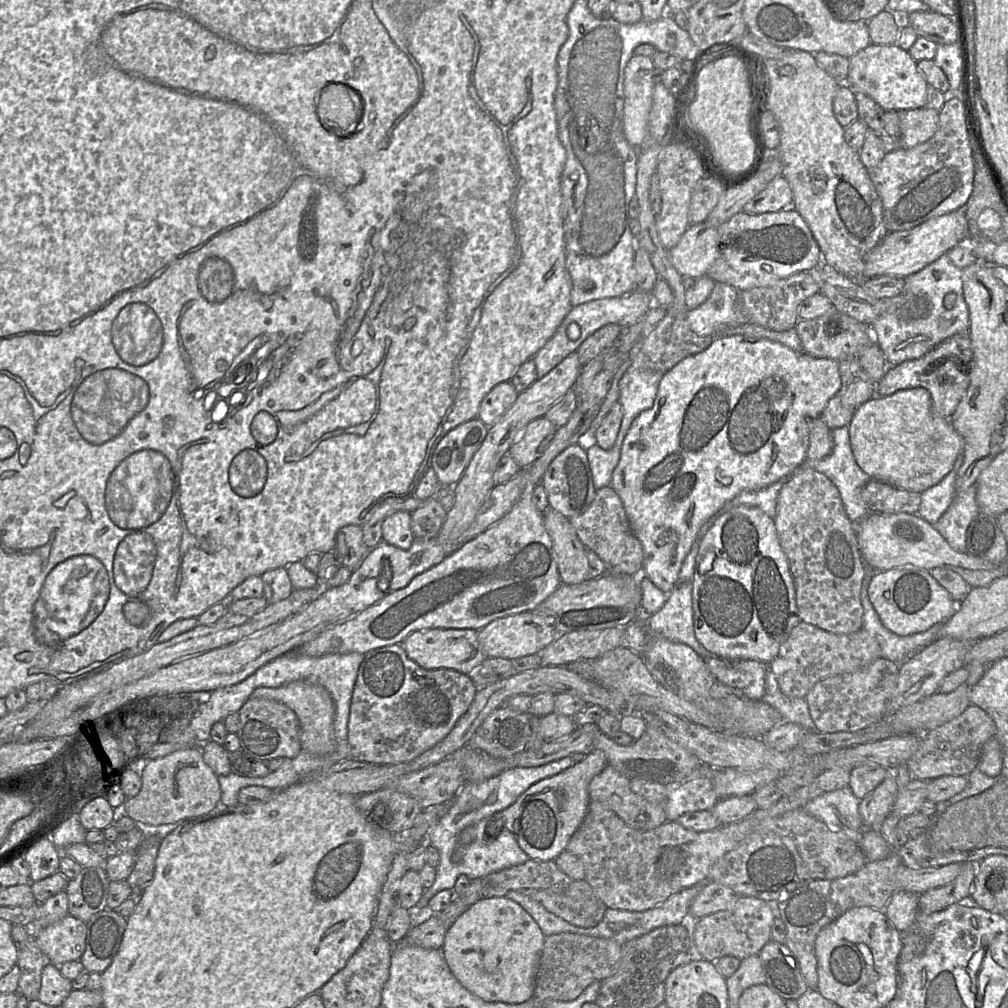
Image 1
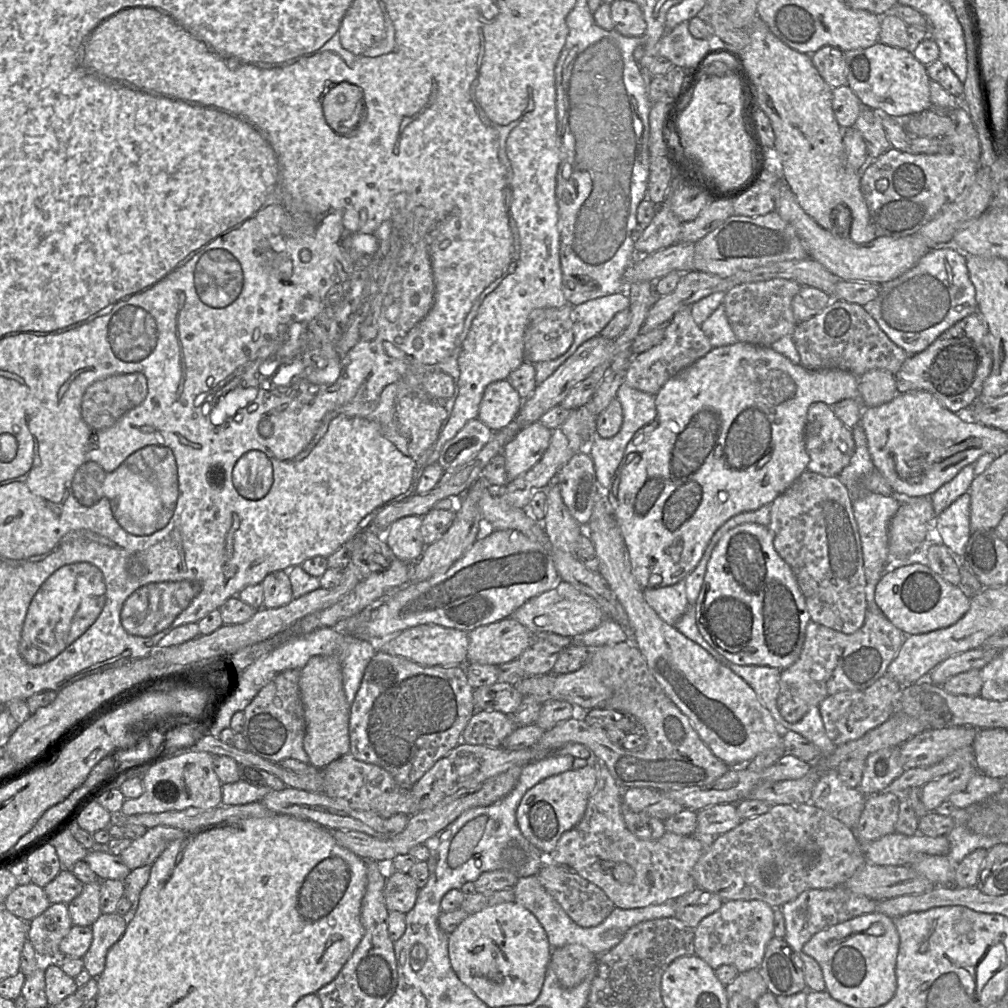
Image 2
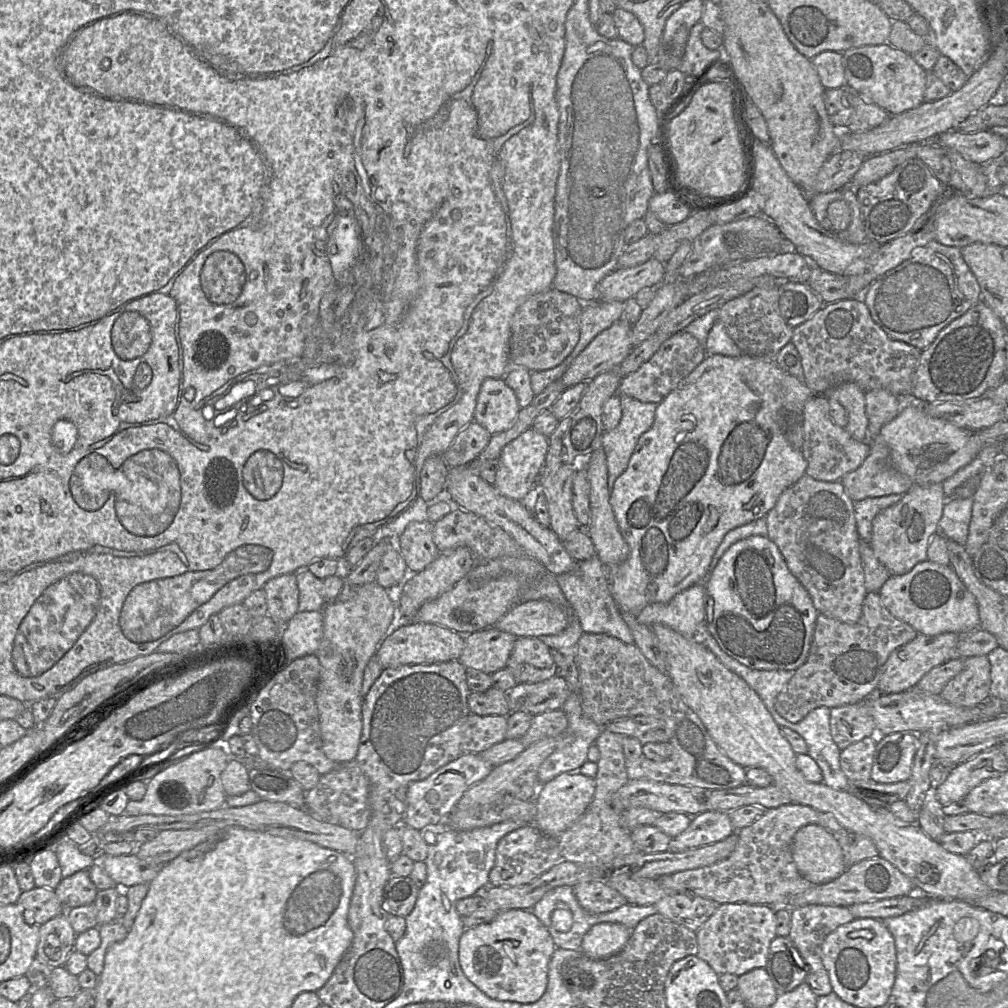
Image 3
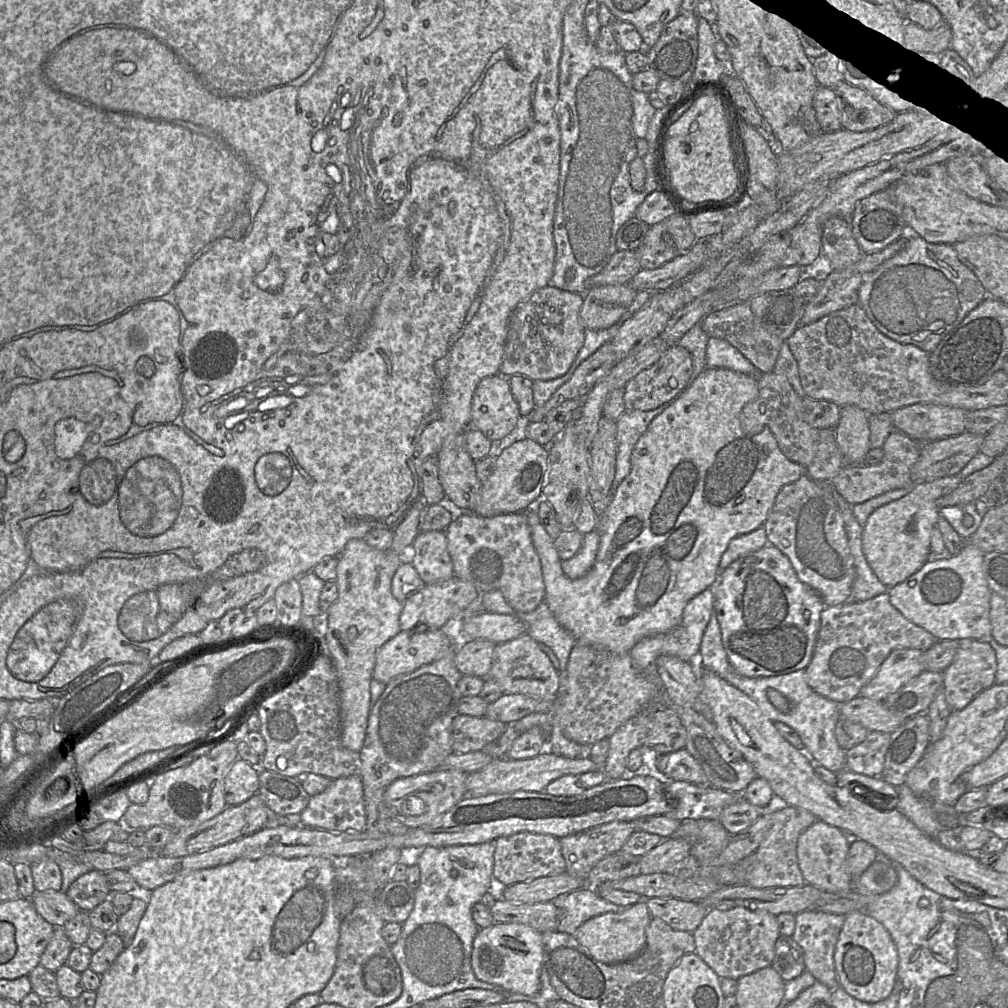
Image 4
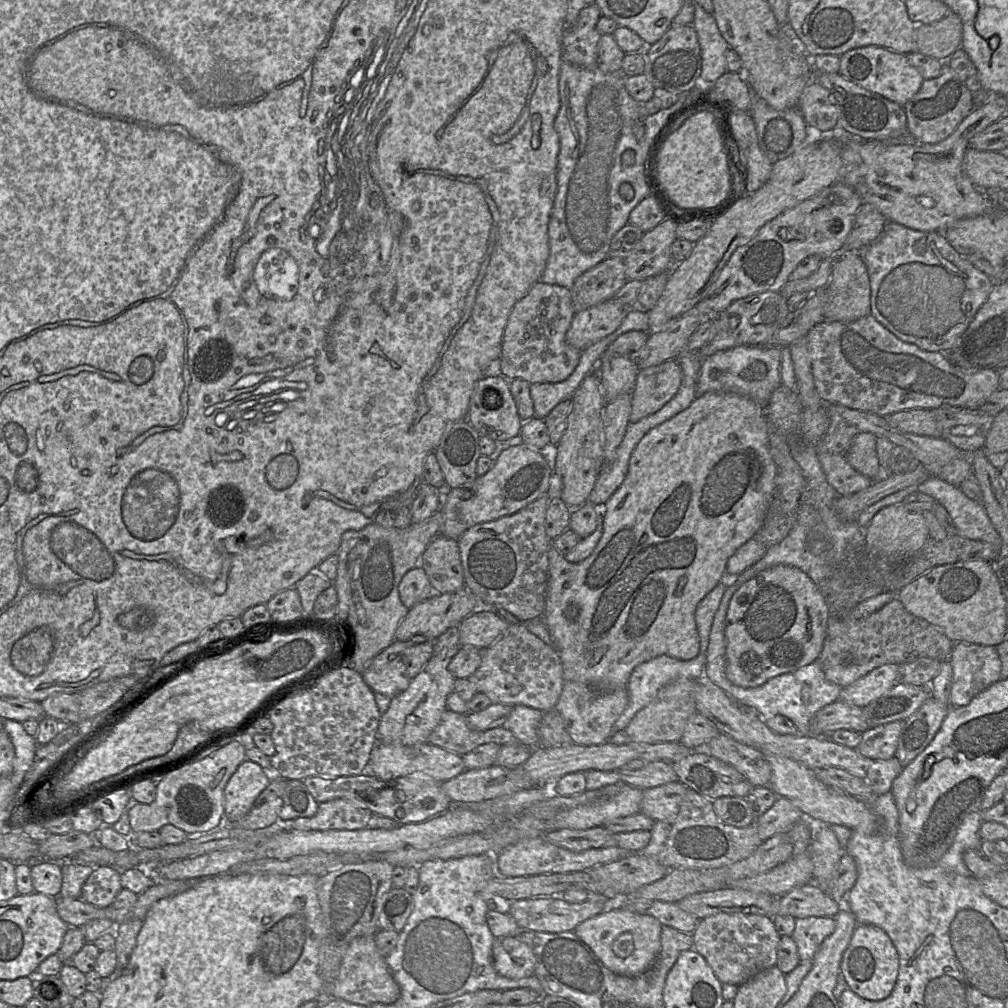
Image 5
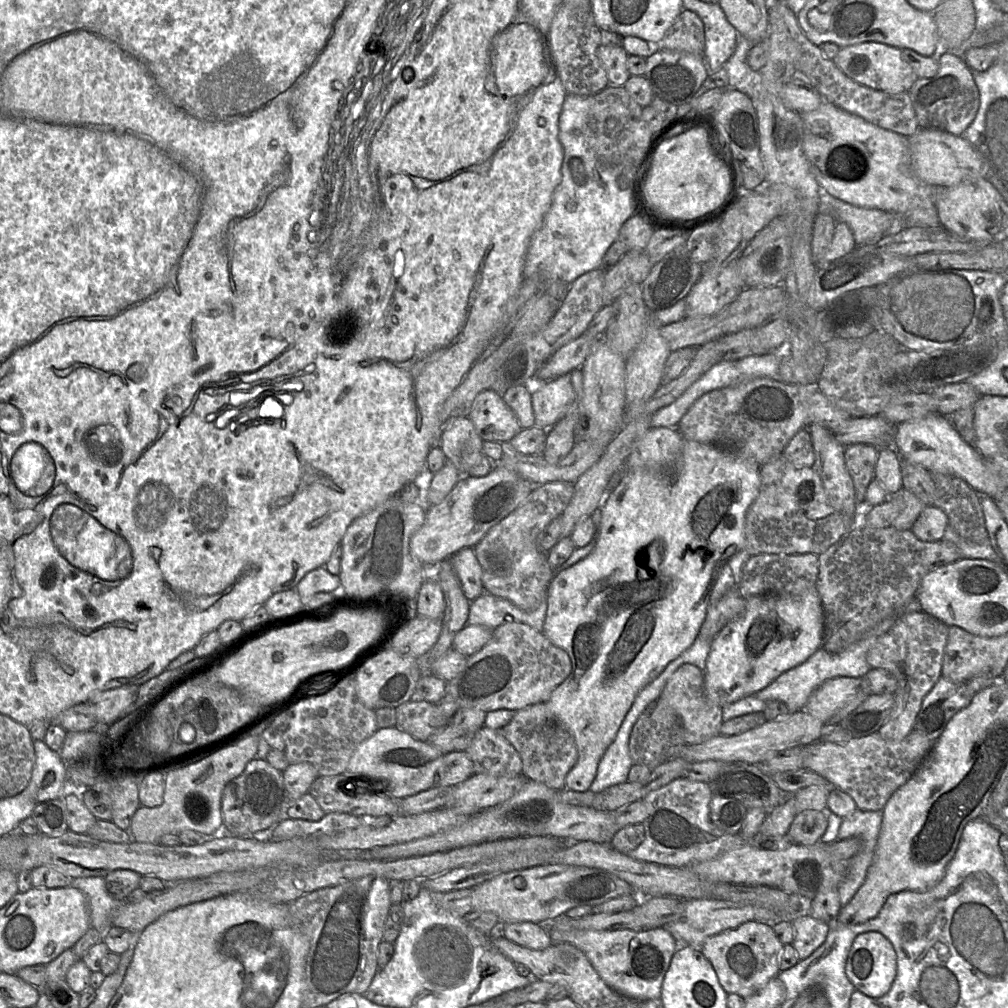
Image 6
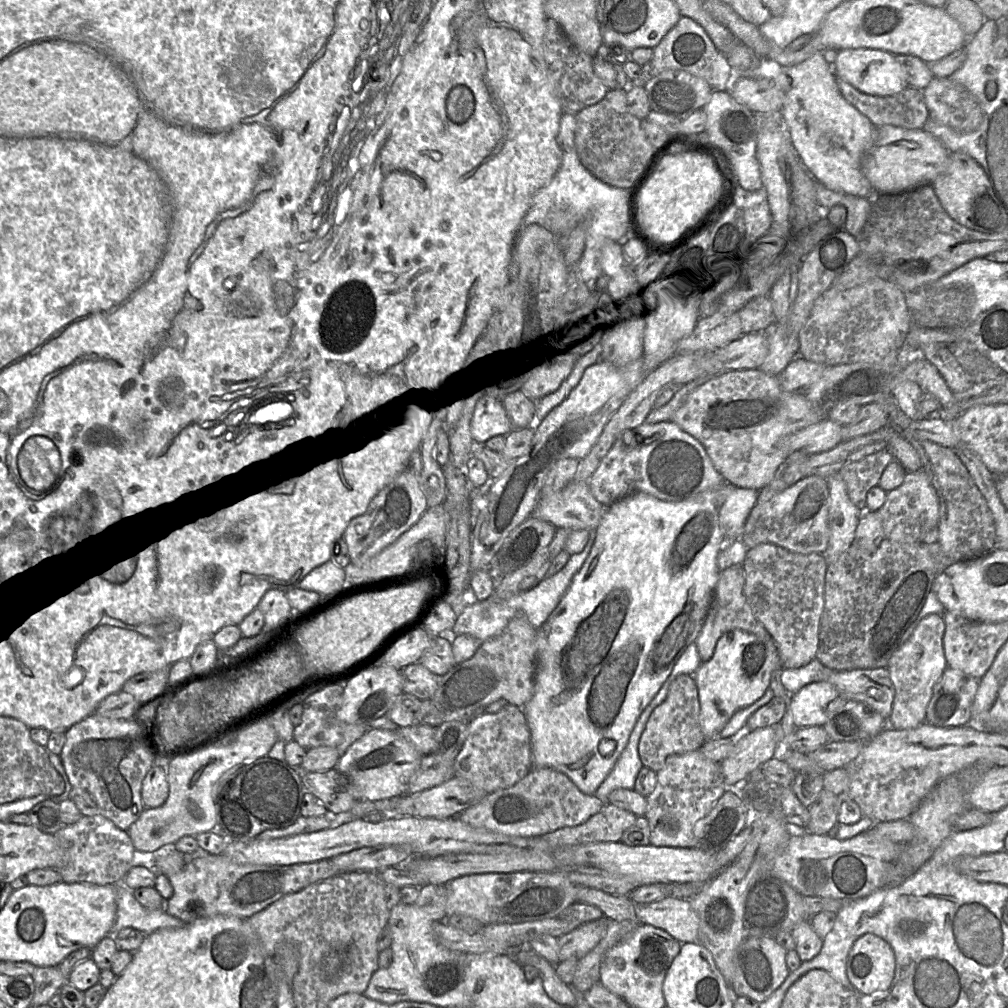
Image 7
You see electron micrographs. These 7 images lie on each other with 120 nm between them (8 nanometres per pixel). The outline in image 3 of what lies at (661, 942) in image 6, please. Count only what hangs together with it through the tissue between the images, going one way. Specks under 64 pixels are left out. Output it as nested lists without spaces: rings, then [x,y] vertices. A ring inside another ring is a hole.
[[[598,923],[583,936],[582,954],[591,959],[605,959],[618,953],[628,942],[633,928],[618,923]]]

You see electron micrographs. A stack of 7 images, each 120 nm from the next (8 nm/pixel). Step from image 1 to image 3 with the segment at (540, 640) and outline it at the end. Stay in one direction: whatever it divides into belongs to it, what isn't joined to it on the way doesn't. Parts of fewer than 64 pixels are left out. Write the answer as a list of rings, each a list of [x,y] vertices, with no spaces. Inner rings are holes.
[[[489,627],[464,637],[464,650],[459,658],[466,669],[492,675],[507,667],[516,637]]]

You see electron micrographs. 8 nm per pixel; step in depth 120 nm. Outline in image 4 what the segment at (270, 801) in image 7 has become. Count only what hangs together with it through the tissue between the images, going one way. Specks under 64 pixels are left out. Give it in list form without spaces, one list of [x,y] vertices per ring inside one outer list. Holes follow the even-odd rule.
[[[238,757],[224,776],[223,788],[227,805],[239,805],[258,793],[258,776],[259,767]]]

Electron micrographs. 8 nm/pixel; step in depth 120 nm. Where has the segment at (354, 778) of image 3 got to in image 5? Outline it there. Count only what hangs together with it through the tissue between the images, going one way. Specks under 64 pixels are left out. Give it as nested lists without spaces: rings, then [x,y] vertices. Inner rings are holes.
[[[334,799],[318,804],[317,812],[311,817],[300,817],[291,820],[280,820],[283,830],[357,830],[364,829],[370,826],[372,812],[367,808],[360,807],[351,801],[345,799]]]

